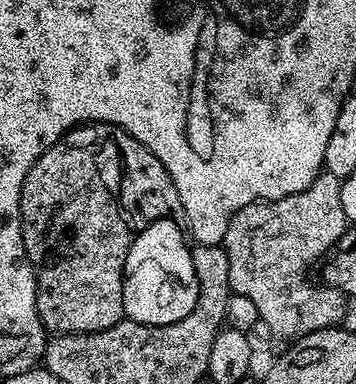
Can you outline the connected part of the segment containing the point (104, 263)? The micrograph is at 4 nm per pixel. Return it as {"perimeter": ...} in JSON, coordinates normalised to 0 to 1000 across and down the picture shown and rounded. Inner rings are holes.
{"perimeter":[[[253,318],[247,323],[219,323],[213,333],[197,333],[169,365],[157,365],[121,398],[98,422],[98,432],[87,432],[59,497],[59,617],[65,620],[65,641],[81,688],[93,695],[93,727],[104,745],[104,815],[115,831],[115,852],[126,857],[129,867],[174,875],[202,865],[275,865],[331,844],[348,826],[351,664],[360,661],[360,646],[374,630],[374,617],[402,602],[419,581],[469,568],[506,576],[511,563],[508,529],[497,513],[492,484],[480,474],[458,422],[447,422],[447,411],[435,411],[435,401],[424,401],[424,391],[413,391],[413,380],[402,380],[376,354],[357,349],[351,336],[320,323]]]}

